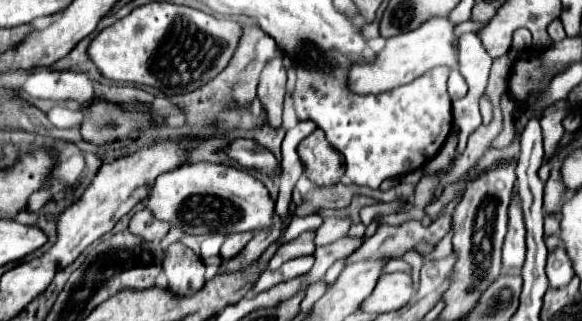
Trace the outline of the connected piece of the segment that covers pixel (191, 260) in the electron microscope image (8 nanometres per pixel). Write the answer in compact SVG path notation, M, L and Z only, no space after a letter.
M173 244L163 260L163 278L175 296L189 296L205 286L205 264L185 246Z

